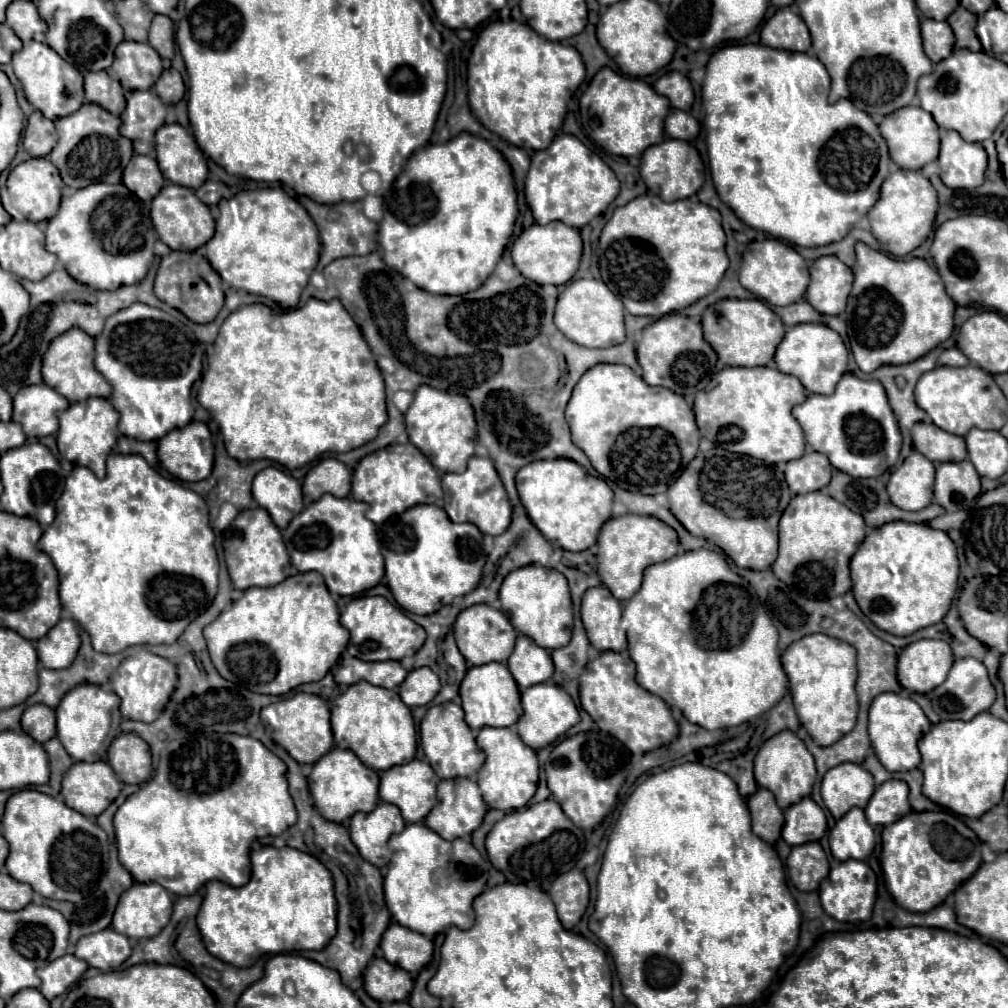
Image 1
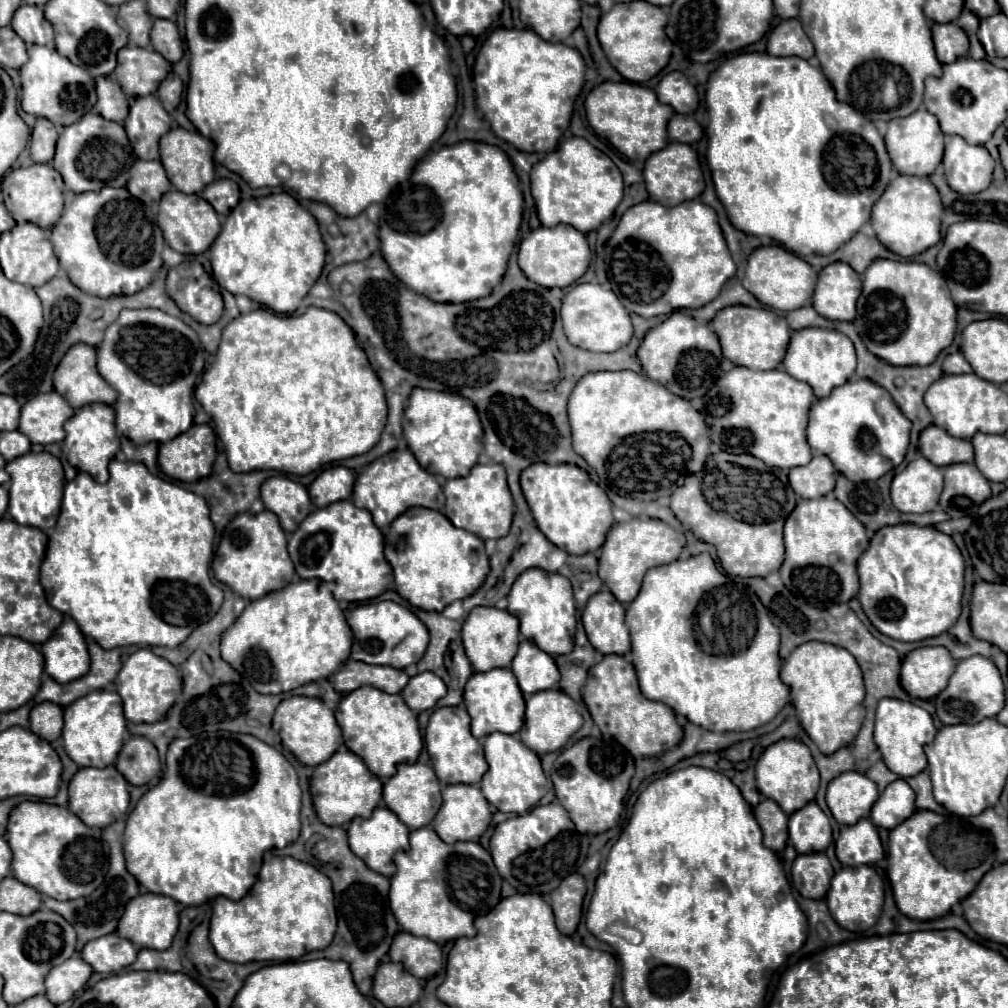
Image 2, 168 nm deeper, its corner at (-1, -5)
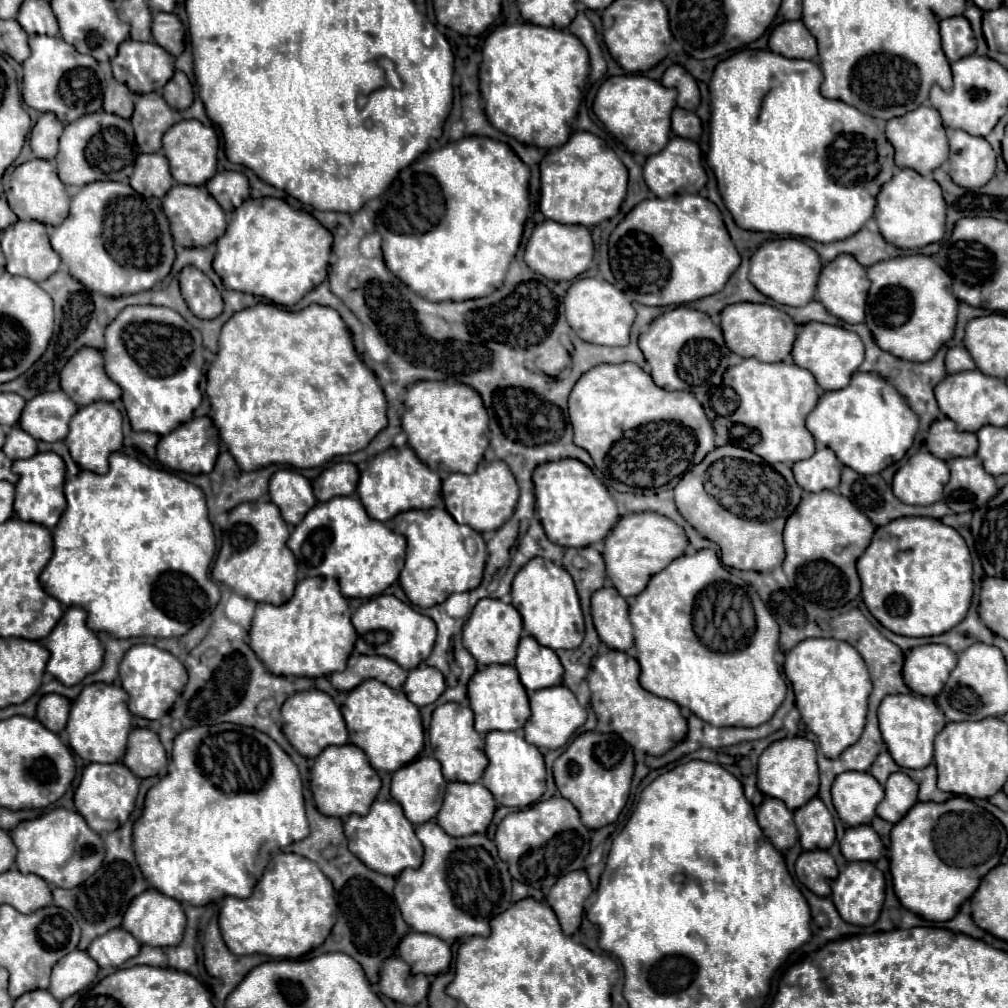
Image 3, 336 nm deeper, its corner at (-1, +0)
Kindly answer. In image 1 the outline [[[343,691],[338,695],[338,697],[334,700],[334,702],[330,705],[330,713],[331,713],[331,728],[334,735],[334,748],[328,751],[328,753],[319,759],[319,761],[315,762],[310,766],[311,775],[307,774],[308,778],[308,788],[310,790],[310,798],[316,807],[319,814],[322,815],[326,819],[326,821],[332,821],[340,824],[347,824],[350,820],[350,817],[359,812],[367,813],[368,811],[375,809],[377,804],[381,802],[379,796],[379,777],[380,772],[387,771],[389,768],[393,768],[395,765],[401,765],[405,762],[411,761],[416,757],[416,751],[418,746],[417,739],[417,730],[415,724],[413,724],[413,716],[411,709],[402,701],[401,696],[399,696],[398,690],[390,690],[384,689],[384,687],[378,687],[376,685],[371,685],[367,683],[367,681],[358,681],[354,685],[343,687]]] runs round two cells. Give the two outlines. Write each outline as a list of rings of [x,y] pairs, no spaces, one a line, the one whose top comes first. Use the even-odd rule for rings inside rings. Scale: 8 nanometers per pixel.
[[[358,681],[354,685],[343,687],[343,691],[330,705],[331,728],[334,744],[340,749],[352,749],[364,765],[378,772],[387,771],[395,765],[401,765],[416,757],[418,746],[417,730],[413,724],[411,709],[402,701],[398,690],[384,689],[371,685],[367,681]]]
[[[336,745],[334,748],[328,751],[328,753],[310,766],[311,775],[307,774],[308,788],[310,790],[310,798],[316,807],[319,814],[326,819],[326,821],[332,821],[340,824],[347,824],[350,817],[359,812],[367,813],[368,811],[375,809],[377,804],[381,802],[379,796],[379,777],[380,772],[369,768],[368,765],[364,765],[364,762],[357,757],[357,754],[352,749],[340,749]]]

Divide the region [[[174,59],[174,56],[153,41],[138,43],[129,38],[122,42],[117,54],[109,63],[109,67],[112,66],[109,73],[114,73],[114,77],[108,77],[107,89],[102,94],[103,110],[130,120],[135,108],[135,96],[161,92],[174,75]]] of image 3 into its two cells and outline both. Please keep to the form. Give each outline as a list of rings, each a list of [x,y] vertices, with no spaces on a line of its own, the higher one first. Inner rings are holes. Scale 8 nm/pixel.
[[[129,38],[119,45],[117,54],[109,63],[109,67],[112,66],[112,68],[109,68],[109,73],[114,73],[113,79],[128,86],[134,96],[161,92],[164,85],[174,75],[174,59],[174,56],[153,41],[138,43],[138,41]]]
[[[108,77],[107,89],[102,94],[103,110],[130,120],[135,108],[135,96],[128,86]]]

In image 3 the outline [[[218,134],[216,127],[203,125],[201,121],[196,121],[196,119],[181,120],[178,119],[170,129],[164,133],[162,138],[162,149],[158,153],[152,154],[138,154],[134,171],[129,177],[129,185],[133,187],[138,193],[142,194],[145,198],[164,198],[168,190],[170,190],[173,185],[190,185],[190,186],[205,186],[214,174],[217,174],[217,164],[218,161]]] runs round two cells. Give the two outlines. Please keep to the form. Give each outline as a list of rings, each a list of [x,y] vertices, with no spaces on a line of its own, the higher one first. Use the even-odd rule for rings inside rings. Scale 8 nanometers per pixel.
[[[178,119],[178,122],[164,133],[161,152],[167,157],[170,172],[177,184],[205,186],[208,180],[217,174],[218,136],[214,125],[206,126],[196,119]]]
[[[163,152],[138,154],[129,185],[145,198],[164,198],[176,184]]]

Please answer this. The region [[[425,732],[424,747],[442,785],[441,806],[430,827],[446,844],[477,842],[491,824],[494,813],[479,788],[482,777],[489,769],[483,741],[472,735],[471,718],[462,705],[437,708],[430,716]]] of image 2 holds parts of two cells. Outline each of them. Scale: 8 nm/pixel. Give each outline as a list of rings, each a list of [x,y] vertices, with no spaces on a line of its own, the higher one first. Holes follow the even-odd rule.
[[[462,705],[437,708],[426,726],[423,737],[425,750],[431,759],[431,767],[441,785],[479,785],[488,771],[488,761],[484,755],[483,741],[472,735],[471,718]]]
[[[451,784],[441,787],[441,806],[430,825],[438,834],[439,838],[446,844],[456,842],[479,841],[480,836],[491,824],[494,810],[486,801],[479,785]]]

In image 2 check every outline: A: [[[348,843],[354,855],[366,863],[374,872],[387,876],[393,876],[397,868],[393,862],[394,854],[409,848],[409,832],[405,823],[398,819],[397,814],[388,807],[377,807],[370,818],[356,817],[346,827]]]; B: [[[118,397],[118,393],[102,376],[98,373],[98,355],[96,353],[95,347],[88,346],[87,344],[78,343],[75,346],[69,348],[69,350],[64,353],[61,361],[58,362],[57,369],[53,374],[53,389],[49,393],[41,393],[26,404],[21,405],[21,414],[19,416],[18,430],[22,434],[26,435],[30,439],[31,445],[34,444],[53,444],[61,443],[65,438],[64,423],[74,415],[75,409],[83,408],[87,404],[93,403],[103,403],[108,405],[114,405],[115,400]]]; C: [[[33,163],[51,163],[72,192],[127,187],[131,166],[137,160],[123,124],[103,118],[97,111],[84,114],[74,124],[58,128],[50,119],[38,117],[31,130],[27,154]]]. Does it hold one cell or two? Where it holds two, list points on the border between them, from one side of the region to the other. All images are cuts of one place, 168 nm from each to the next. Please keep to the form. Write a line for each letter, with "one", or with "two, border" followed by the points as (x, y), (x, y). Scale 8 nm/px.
A: one
B: two, border (52, 389), (64, 399), (74, 409)
C: two, border (60, 128), (55, 145), (51, 162)

